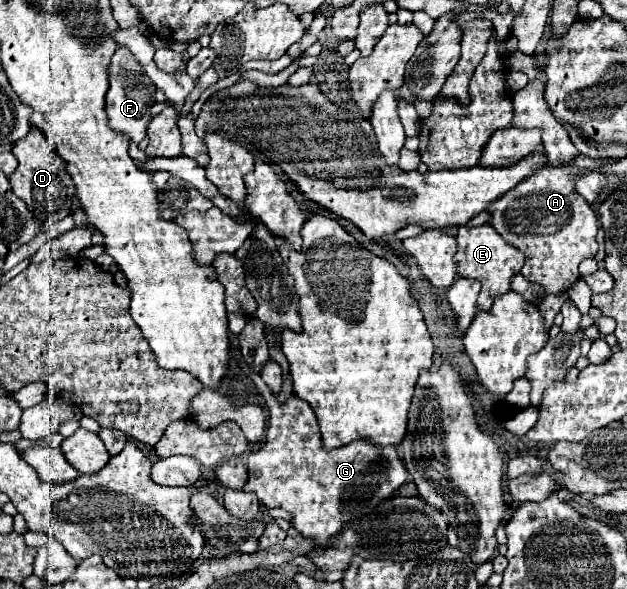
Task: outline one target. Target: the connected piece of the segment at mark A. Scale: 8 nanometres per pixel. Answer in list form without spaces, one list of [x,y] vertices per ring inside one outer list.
[[[546,167],[534,171],[506,195],[490,203],[488,225],[492,225],[502,239],[526,255],[522,275],[550,293],[564,293],[580,279],[578,265],[598,251],[596,231],[598,217],[594,209],[574,191],[570,179],[578,173],[576,167]]]

